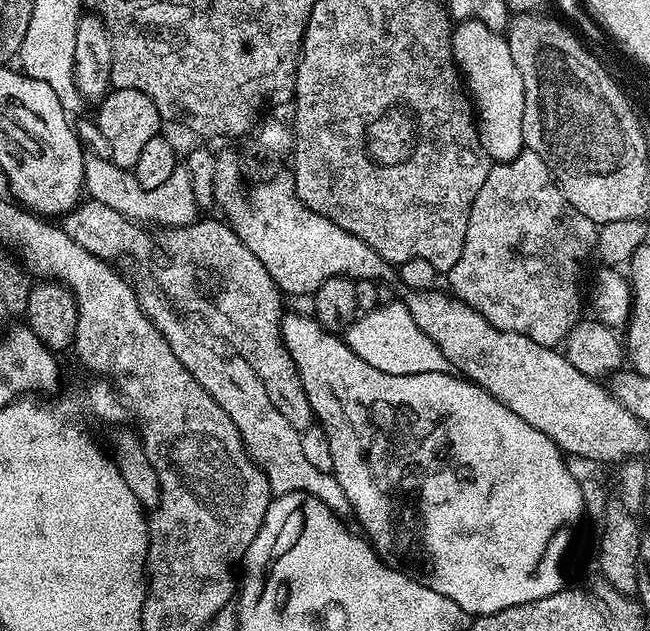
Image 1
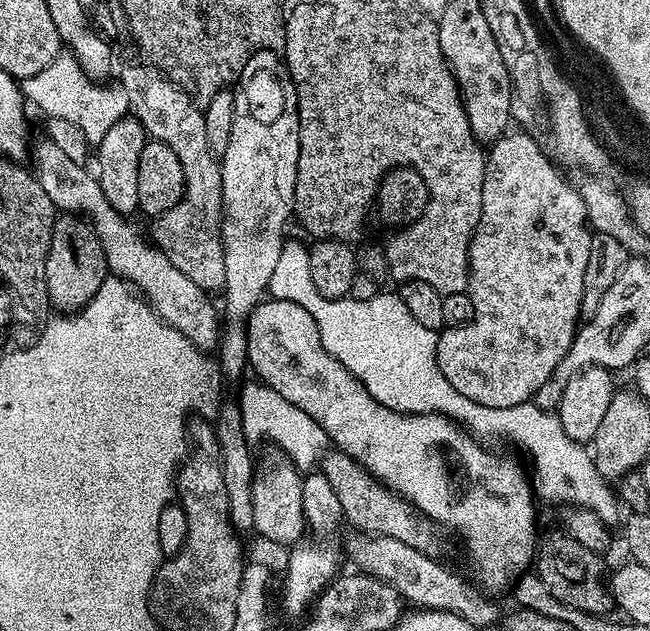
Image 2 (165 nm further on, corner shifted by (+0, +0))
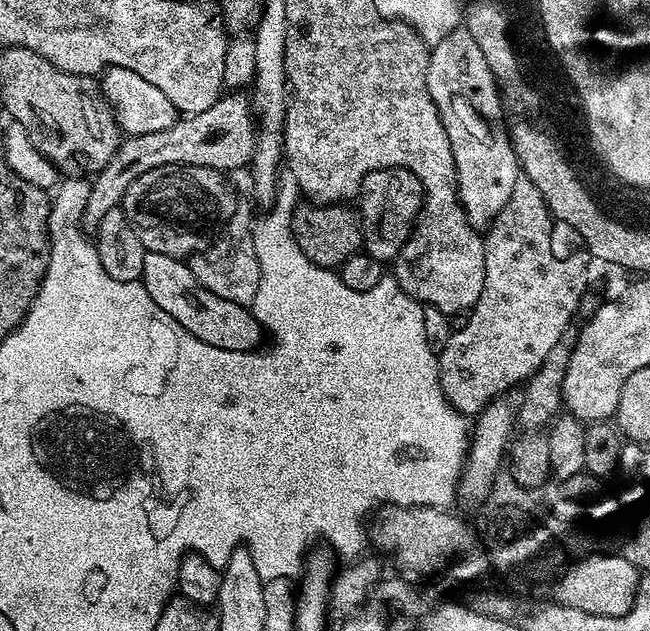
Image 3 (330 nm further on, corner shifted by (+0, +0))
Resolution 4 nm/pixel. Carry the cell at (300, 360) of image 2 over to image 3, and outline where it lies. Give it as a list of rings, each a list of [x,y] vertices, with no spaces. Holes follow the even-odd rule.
[[[145,251],[142,283],[150,298],[154,298],[154,302],[158,302],[158,306],[178,322],[178,326],[194,334],[194,338],[202,343],[239,352],[251,352],[261,347],[262,329],[251,311],[238,302],[226,302],[226,298],[210,294],[210,290],[194,278],[191,267],[181,257]]]

